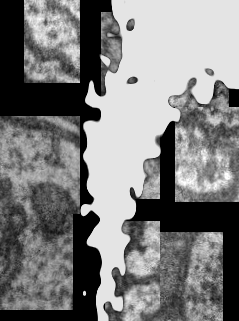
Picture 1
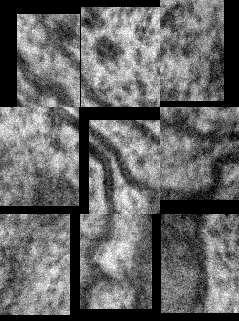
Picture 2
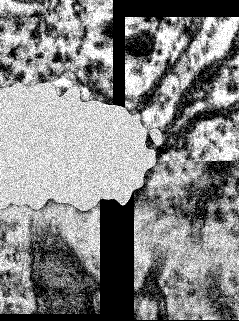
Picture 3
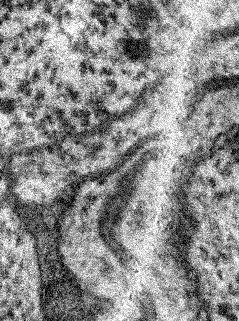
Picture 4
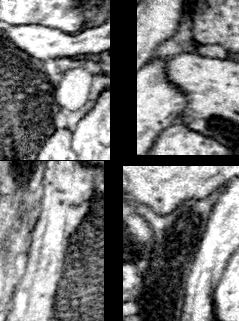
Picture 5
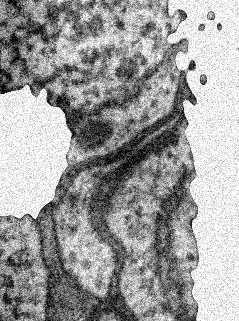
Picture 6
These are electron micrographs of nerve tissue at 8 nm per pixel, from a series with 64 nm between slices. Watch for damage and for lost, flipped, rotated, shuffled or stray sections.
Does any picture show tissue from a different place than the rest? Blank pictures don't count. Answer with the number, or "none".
5

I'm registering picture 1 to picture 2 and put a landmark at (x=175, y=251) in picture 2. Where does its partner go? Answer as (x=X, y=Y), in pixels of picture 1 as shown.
(x=160, y=265)

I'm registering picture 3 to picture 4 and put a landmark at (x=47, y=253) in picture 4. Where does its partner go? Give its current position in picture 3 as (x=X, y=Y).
(x=41, y=231)

